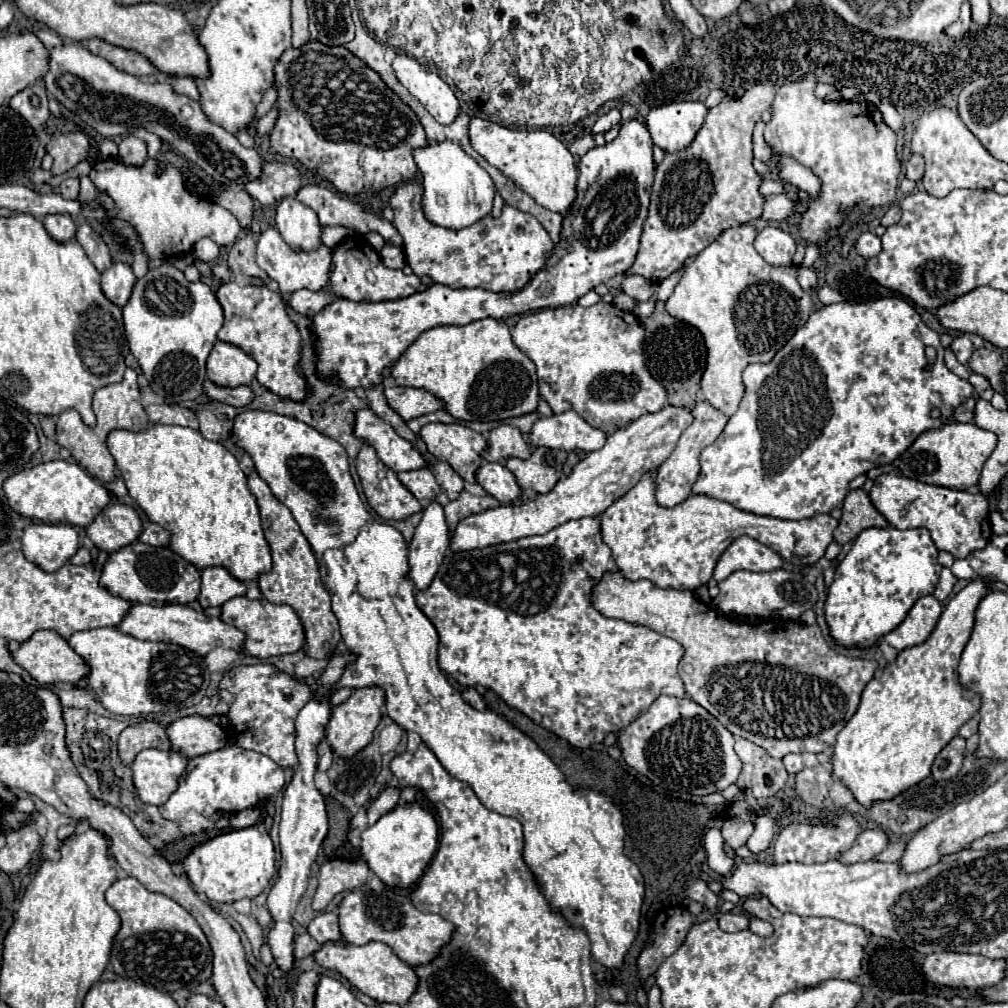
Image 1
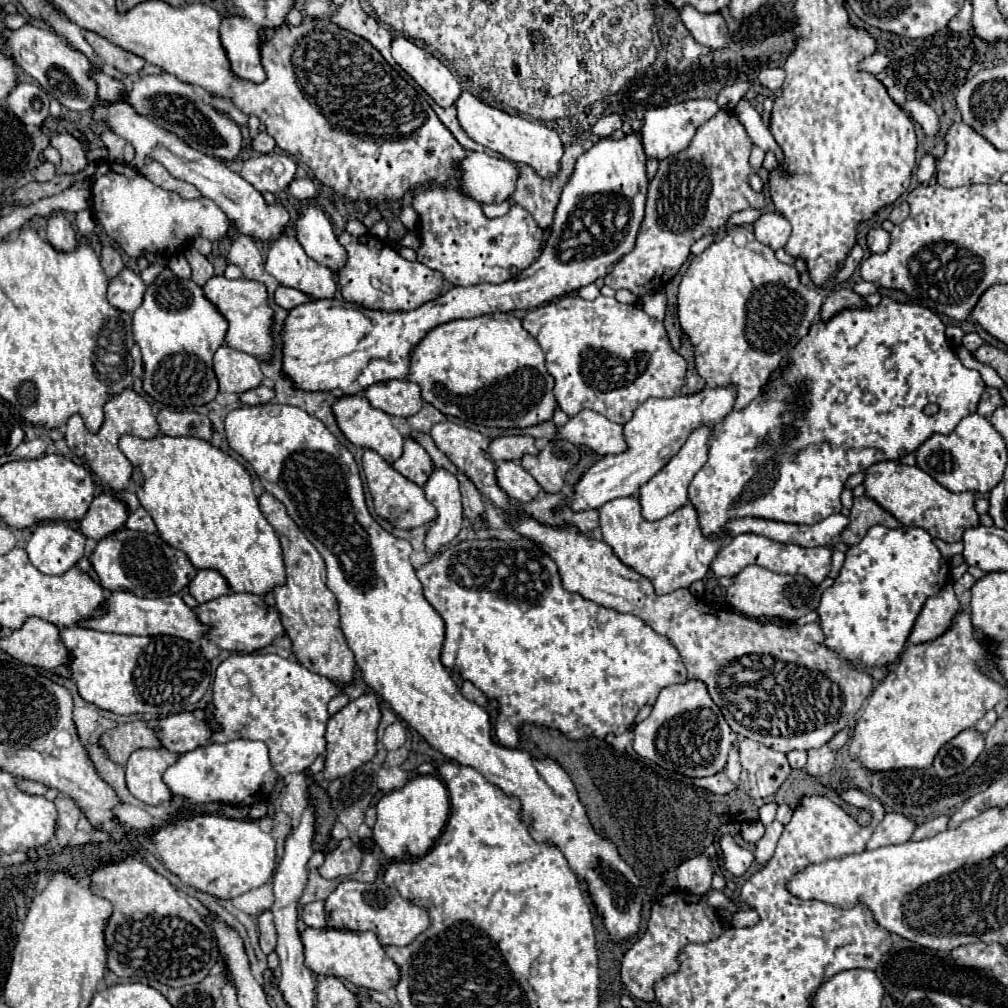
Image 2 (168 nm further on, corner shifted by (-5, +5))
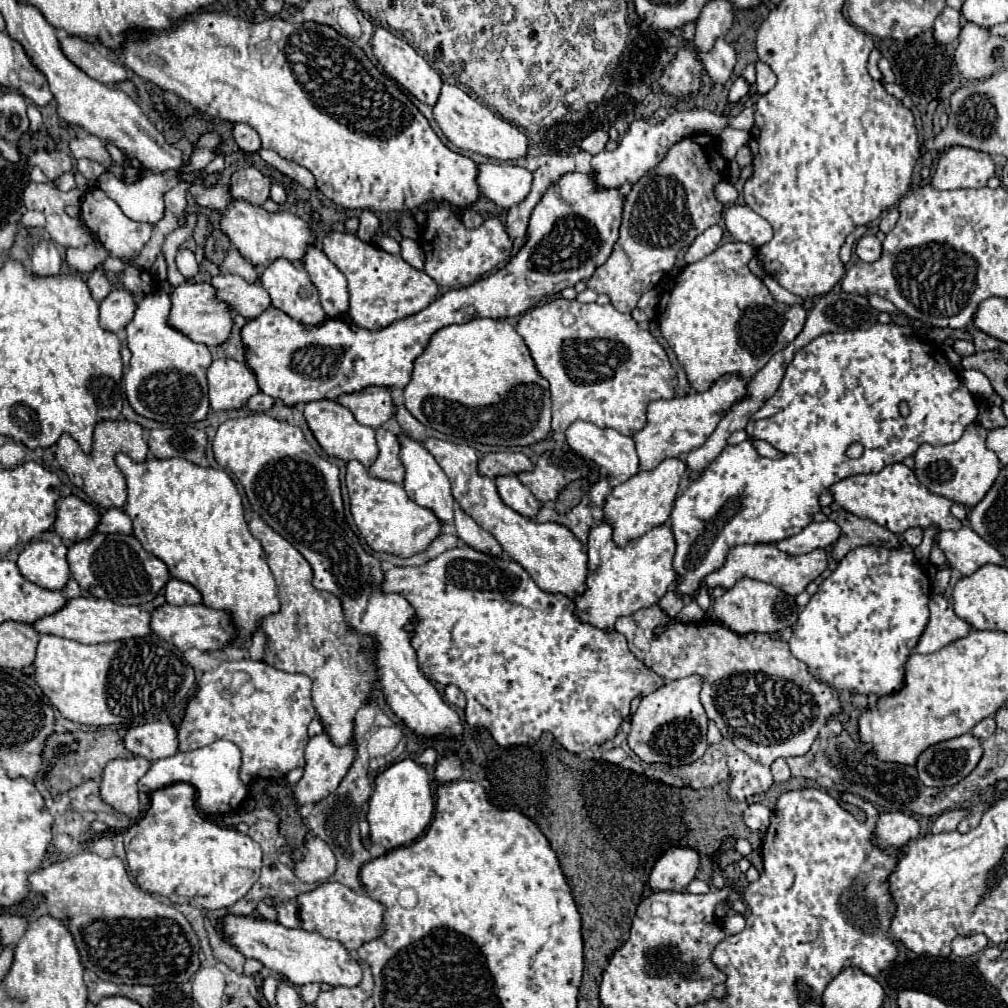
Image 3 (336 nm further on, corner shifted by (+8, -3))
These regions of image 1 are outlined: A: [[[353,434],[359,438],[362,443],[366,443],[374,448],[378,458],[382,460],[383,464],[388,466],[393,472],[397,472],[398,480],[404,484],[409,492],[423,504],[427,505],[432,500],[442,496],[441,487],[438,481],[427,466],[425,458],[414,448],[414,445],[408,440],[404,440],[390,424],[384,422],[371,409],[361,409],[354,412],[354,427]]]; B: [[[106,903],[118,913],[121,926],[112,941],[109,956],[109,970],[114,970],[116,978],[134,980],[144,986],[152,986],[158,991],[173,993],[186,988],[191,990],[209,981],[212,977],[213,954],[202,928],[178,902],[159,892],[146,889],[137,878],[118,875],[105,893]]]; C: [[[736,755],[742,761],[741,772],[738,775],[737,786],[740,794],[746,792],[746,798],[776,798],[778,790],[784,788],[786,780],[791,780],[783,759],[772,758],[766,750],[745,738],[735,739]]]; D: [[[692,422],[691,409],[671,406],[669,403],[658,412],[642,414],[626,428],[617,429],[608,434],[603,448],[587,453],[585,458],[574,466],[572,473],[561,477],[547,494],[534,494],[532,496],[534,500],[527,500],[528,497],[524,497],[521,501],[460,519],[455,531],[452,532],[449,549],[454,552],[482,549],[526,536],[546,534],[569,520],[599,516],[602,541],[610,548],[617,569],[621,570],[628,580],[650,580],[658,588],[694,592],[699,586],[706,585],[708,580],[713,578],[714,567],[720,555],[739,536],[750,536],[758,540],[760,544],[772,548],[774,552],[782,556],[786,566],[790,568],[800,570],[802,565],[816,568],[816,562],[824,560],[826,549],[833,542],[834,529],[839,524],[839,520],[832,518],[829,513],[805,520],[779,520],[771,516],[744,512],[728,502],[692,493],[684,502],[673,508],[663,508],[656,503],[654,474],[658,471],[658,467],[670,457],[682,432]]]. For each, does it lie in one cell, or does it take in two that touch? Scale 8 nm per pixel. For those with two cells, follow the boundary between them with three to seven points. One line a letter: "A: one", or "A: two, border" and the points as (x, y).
A: two, border (426, 465), (416, 469), (397, 472)
B: one
C: one
D: two, border (653, 474), (646, 473), (625, 494), (618, 497), (600, 516)

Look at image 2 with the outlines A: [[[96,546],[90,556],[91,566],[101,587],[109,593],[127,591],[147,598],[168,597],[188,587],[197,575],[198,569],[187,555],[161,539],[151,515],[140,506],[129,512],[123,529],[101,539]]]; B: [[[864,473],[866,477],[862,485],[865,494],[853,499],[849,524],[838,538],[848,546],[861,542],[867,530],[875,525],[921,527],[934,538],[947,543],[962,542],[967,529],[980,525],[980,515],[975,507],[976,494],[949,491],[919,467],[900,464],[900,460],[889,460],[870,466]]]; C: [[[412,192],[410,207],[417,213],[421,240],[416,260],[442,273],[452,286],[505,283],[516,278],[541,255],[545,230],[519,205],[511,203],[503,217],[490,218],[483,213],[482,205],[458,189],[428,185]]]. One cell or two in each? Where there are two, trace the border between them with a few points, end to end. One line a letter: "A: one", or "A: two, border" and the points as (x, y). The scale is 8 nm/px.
A: two, border (124, 528), (141, 531), (157, 534)
B: two, border (865, 494), (885, 508), (900, 523)
C: one

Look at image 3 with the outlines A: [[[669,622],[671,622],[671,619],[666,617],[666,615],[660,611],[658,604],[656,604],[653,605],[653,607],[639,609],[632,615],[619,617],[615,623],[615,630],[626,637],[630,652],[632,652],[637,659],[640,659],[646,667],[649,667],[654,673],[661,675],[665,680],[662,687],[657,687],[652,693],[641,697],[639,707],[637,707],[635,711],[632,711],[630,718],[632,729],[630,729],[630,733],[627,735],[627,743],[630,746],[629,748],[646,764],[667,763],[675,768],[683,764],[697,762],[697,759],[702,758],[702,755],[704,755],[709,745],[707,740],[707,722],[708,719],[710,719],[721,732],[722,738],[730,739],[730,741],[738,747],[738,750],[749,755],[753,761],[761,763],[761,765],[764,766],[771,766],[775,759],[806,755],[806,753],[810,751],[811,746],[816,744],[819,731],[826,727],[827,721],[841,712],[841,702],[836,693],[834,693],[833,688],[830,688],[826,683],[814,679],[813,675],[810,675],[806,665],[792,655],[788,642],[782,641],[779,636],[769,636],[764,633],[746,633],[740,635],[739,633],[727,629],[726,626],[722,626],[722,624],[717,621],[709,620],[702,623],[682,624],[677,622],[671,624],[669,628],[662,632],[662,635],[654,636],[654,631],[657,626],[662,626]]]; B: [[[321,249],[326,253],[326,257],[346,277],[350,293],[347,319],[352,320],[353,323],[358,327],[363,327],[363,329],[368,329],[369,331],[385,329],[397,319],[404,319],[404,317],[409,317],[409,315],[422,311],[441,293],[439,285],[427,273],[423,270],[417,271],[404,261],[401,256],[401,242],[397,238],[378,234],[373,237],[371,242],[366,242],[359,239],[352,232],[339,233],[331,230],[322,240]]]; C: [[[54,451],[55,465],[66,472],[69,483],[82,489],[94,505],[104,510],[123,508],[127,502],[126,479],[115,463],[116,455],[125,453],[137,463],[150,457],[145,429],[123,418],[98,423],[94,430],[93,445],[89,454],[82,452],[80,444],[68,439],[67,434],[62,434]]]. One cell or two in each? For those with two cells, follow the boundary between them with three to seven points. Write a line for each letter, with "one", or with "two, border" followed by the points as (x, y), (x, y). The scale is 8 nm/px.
A: two, border (665, 680), (699, 674), (703, 682), (698, 695), (708, 718)
B: two, border (371, 241), (391, 254), (400, 254)
C: one

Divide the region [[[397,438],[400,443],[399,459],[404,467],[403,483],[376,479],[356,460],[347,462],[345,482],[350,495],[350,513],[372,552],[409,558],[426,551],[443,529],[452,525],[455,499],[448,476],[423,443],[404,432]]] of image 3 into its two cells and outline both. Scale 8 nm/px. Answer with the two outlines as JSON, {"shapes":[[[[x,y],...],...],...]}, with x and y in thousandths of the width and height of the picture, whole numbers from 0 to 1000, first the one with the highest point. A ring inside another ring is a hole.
{"shapes":[[[[402,431],[395,432],[397,439],[396,455],[401,463],[401,477],[398,479],[401,487],[409,497],[415,499],[419,503],[424,503],[431,507],[433,513],[442,524],[448,521],[450,515],[451,495],[447,489],[447,479],[444,472],[435,461],[432,453],[421,443],[420,439],[416,439]]],[[[357,457],[344,458],[342,474],[347,491],[347,509],[369,548],[386,549],[395,554],[410,553],[423,547],[441,525],[431,507],[415,501],[405,493],[398,479],[369,473]]]]}

